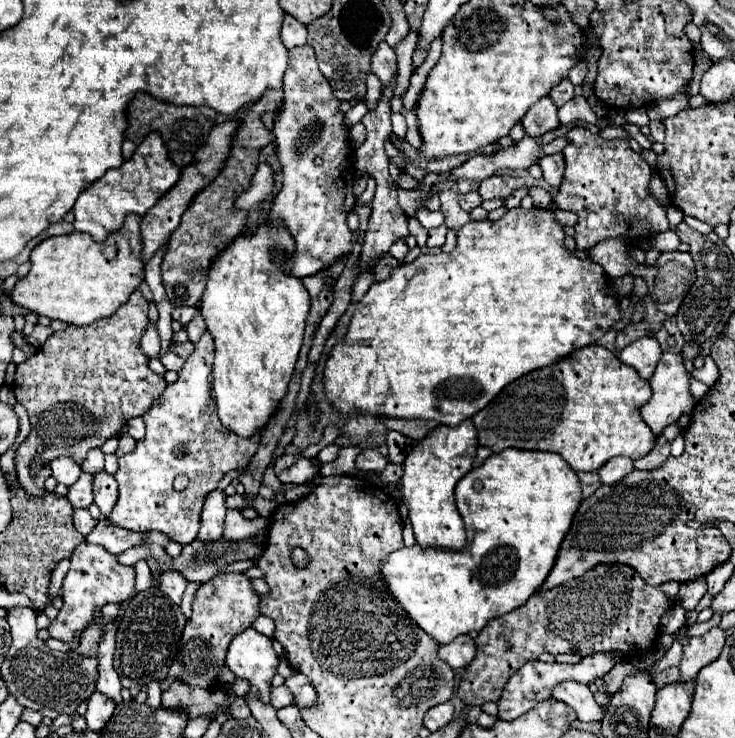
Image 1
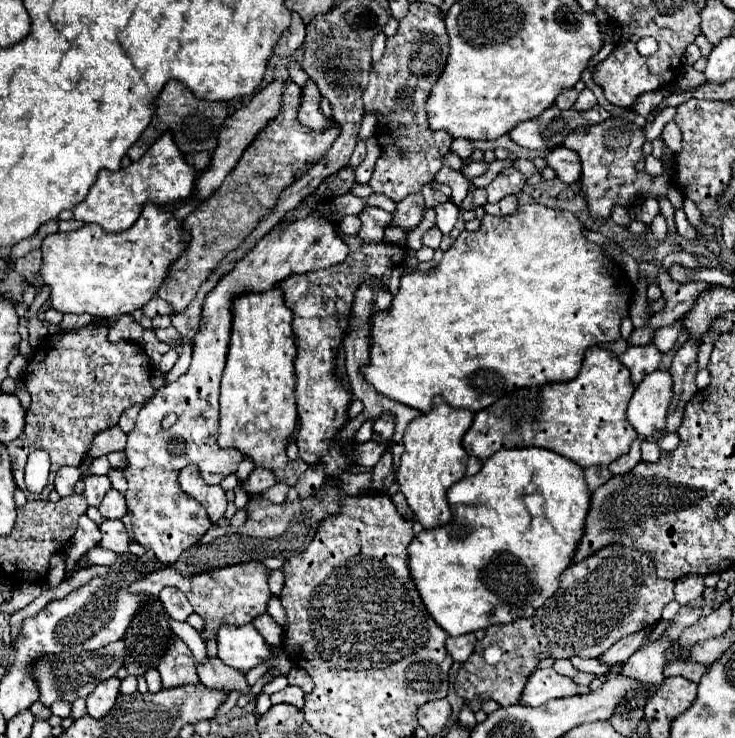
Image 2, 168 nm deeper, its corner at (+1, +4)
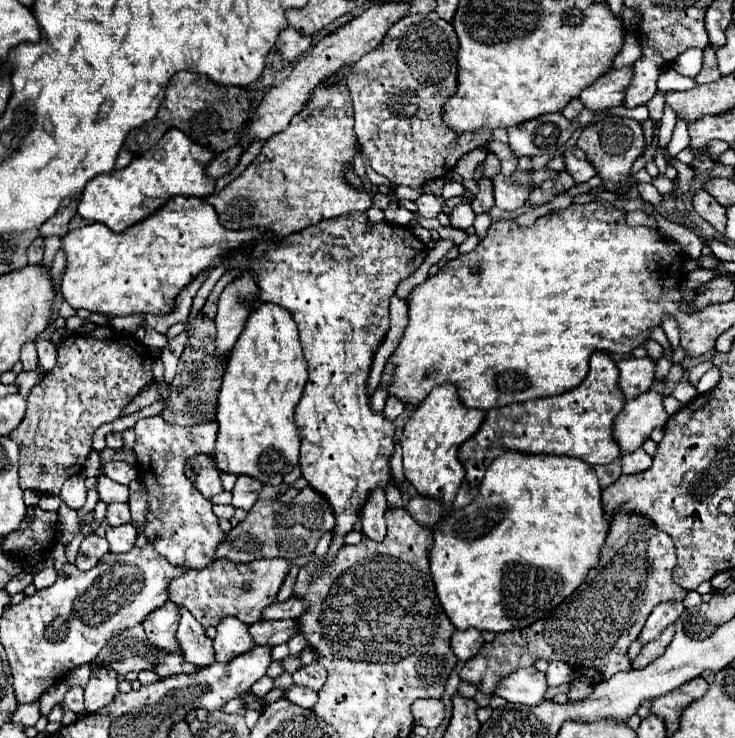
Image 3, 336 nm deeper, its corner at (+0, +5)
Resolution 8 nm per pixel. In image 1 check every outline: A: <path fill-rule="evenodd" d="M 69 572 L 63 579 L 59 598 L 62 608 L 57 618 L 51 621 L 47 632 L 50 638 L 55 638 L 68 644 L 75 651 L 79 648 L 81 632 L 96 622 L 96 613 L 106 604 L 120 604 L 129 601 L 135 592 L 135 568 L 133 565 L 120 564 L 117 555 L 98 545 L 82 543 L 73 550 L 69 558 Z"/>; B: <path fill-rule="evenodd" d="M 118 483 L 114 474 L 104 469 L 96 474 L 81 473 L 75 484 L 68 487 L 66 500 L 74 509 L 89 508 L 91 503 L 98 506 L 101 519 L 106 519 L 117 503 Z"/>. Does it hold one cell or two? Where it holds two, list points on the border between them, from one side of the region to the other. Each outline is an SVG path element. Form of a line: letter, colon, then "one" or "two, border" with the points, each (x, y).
A: one
B: two, border (93, 474), (91, 486), (94, 502)

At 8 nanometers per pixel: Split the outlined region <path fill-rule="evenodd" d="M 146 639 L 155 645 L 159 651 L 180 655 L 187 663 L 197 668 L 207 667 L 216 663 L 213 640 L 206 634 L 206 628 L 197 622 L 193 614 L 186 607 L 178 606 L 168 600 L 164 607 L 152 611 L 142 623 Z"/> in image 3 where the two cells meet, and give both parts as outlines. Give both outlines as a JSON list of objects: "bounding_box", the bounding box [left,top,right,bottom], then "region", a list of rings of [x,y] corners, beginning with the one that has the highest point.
[{"bounding_box":[142,600,184,658],"region":[[[168,600],[164,607],[152,611],[143,621],[142,626],[146,633],[146,639],[159,651],[180,655],[181,658],[184,658],[177,640],[179,623],[178,604]]]},{"bounding_box":[177,606,216,668],"region":[[[178,606],[178,611],[180,623],[177,628],[177,640],[185,661],[196,665],[197,668],[216,663],[213,640],[206,634],[206,628],[197,622],[186,607]]]}]

